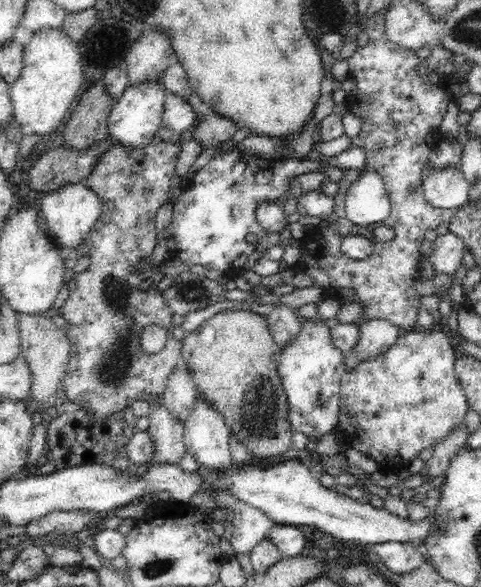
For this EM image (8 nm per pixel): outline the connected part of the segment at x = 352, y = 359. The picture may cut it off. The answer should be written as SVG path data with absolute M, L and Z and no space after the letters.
M380 319L362 323L357 344L345 355L345 372L352 372L366 359L384 353L403 332L399 327Z

